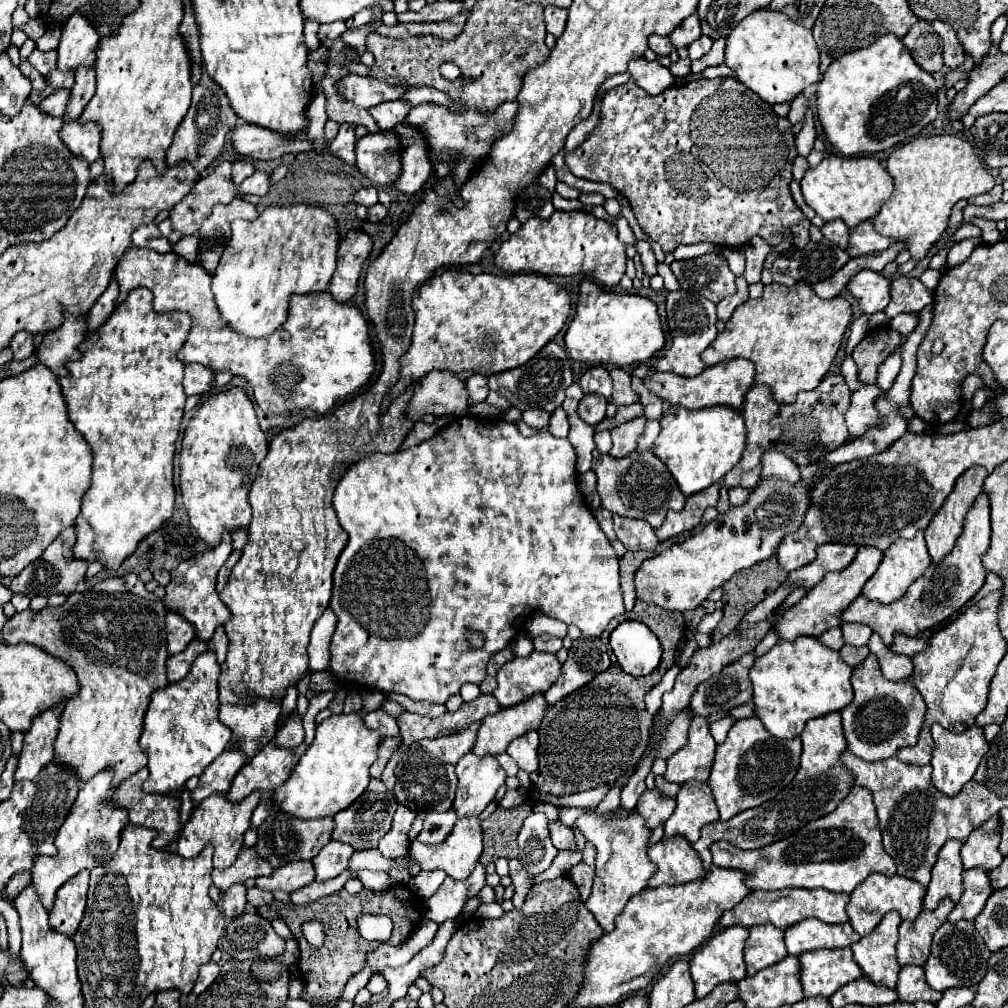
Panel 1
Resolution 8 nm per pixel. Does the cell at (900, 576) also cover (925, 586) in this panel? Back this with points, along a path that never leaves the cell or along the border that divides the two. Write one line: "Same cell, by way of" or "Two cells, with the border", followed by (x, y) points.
Two cells, with the border (861, 594), (872, 601), (879, 601), (883, 604), (893, 603), (902, 598), (908, 587), (924, 574), (924, 571), (931, 562)

